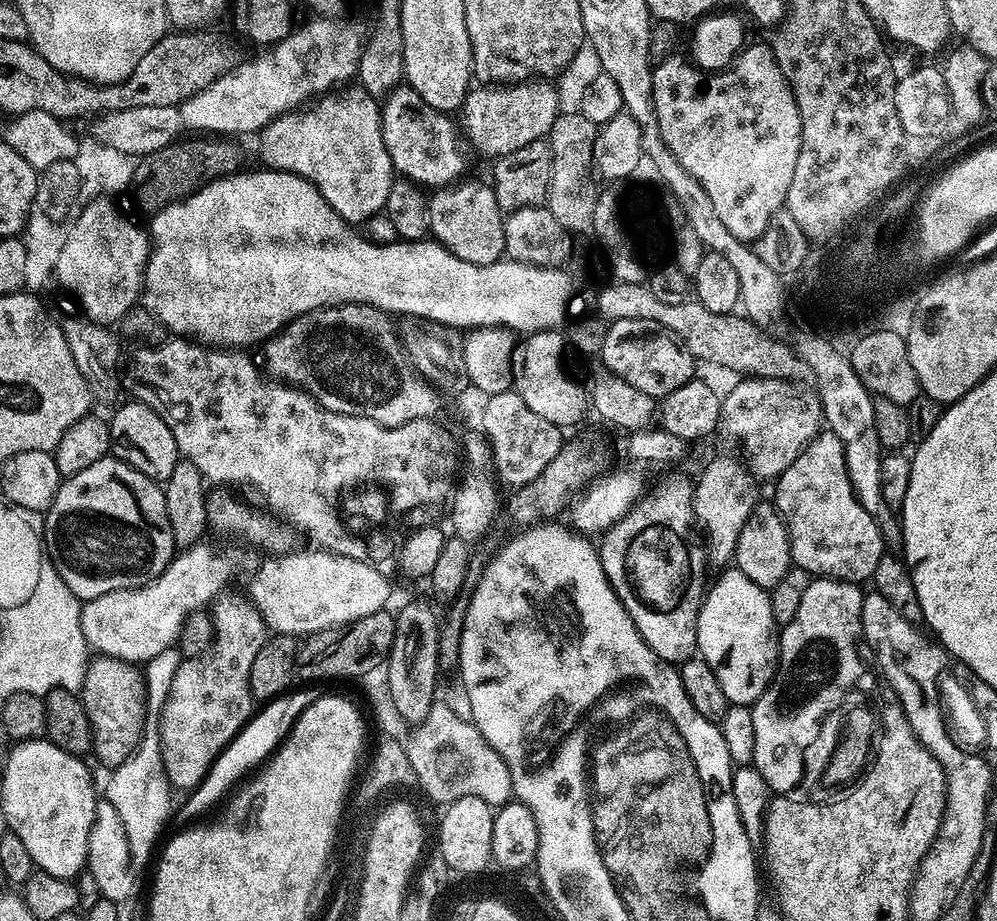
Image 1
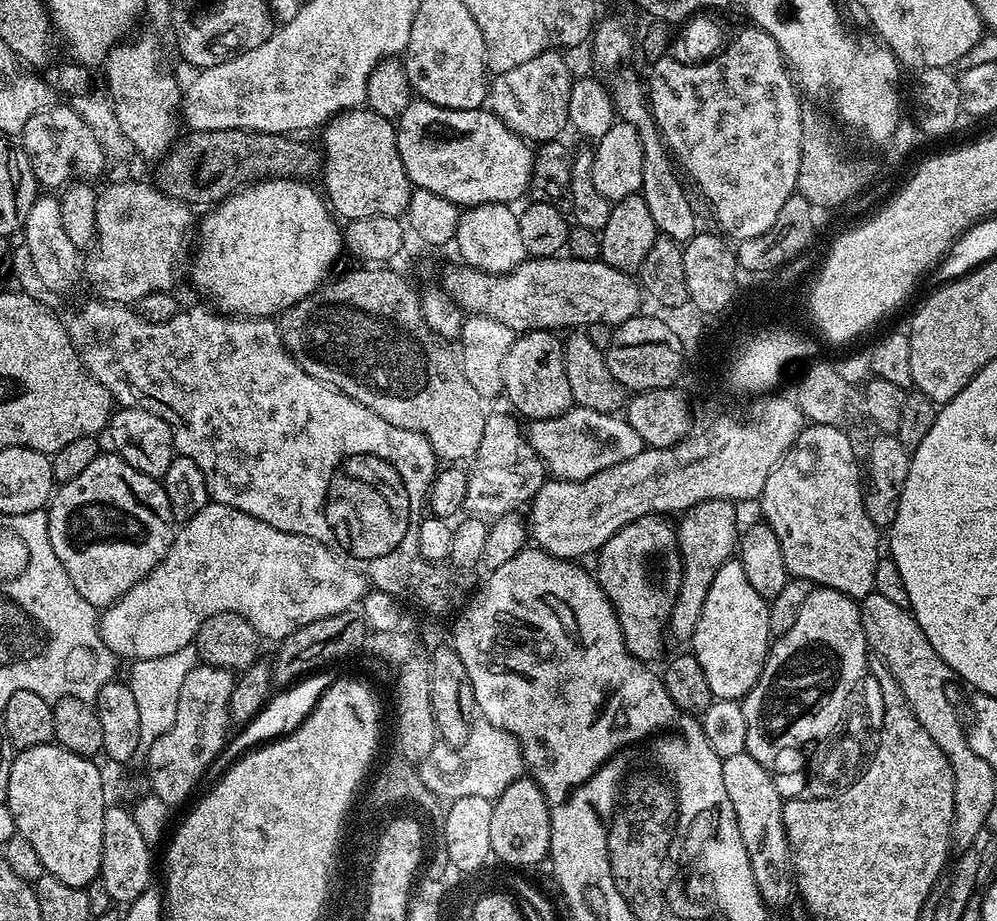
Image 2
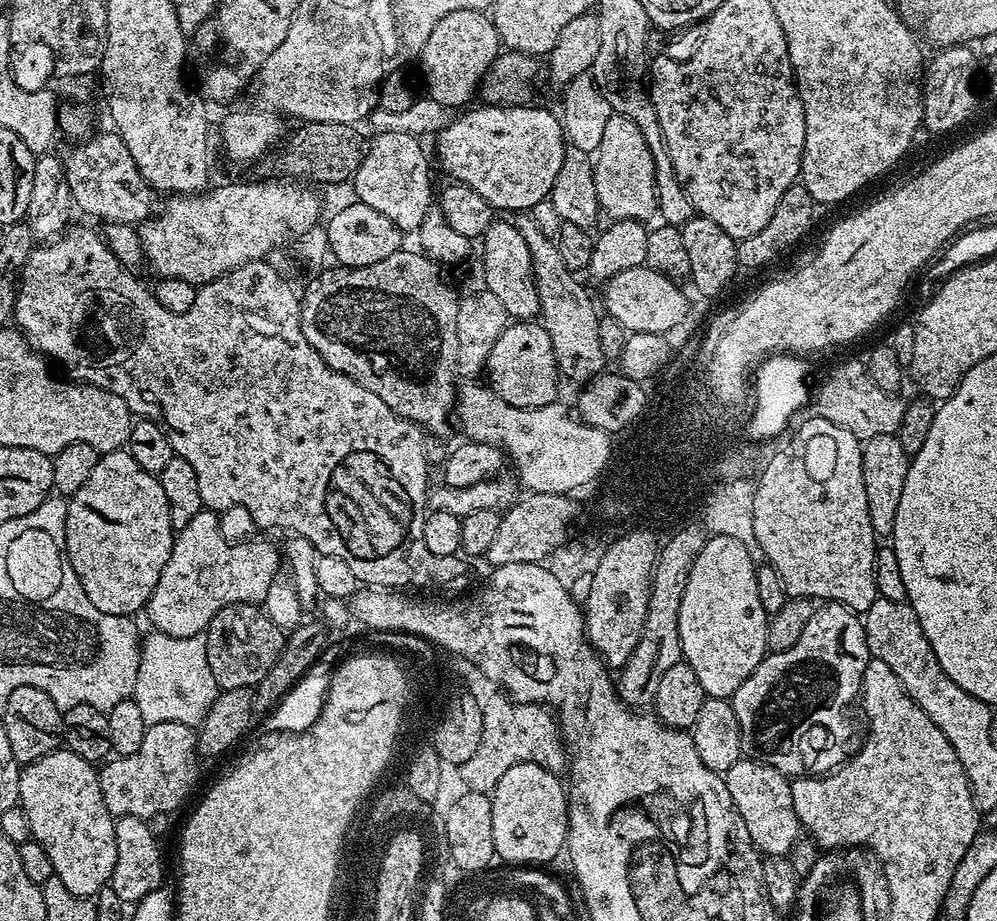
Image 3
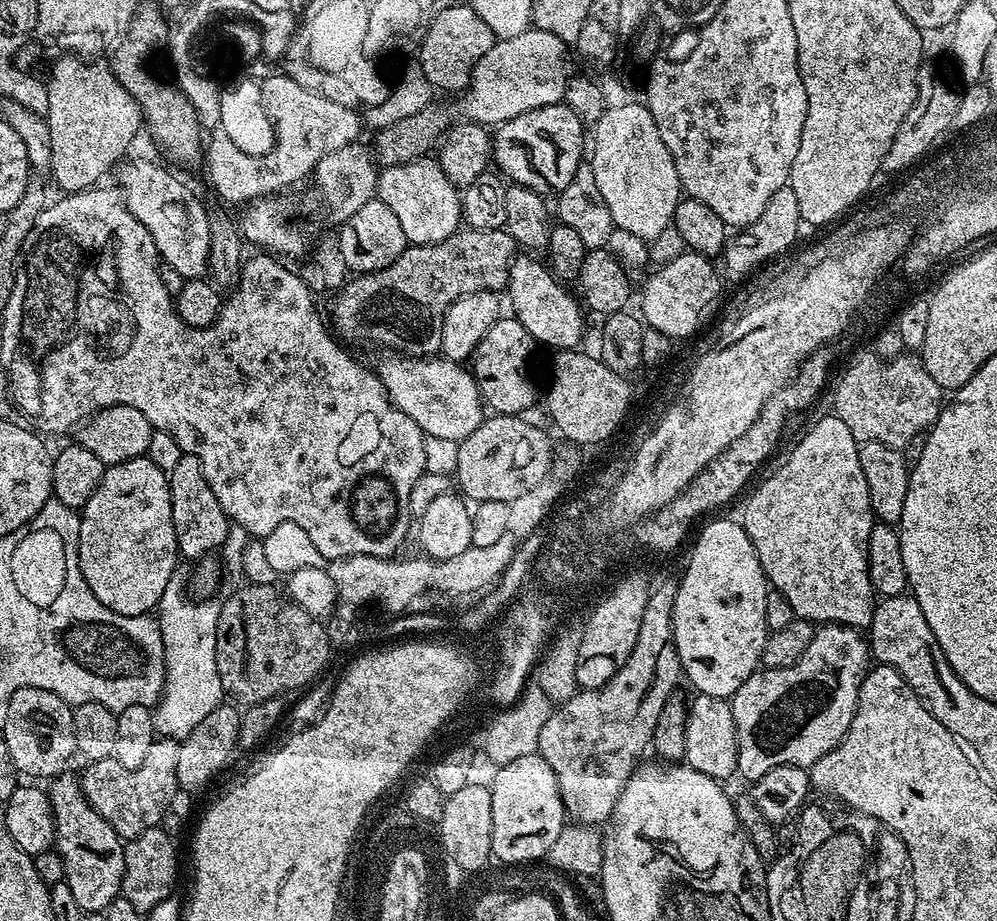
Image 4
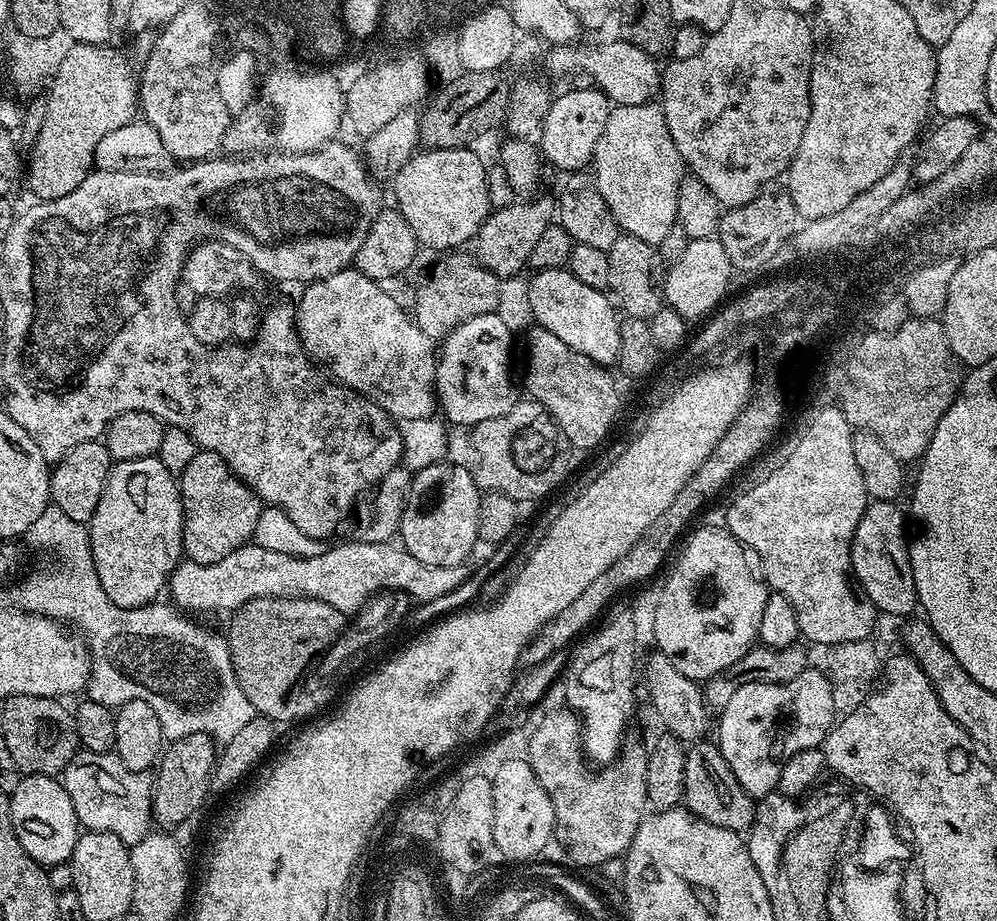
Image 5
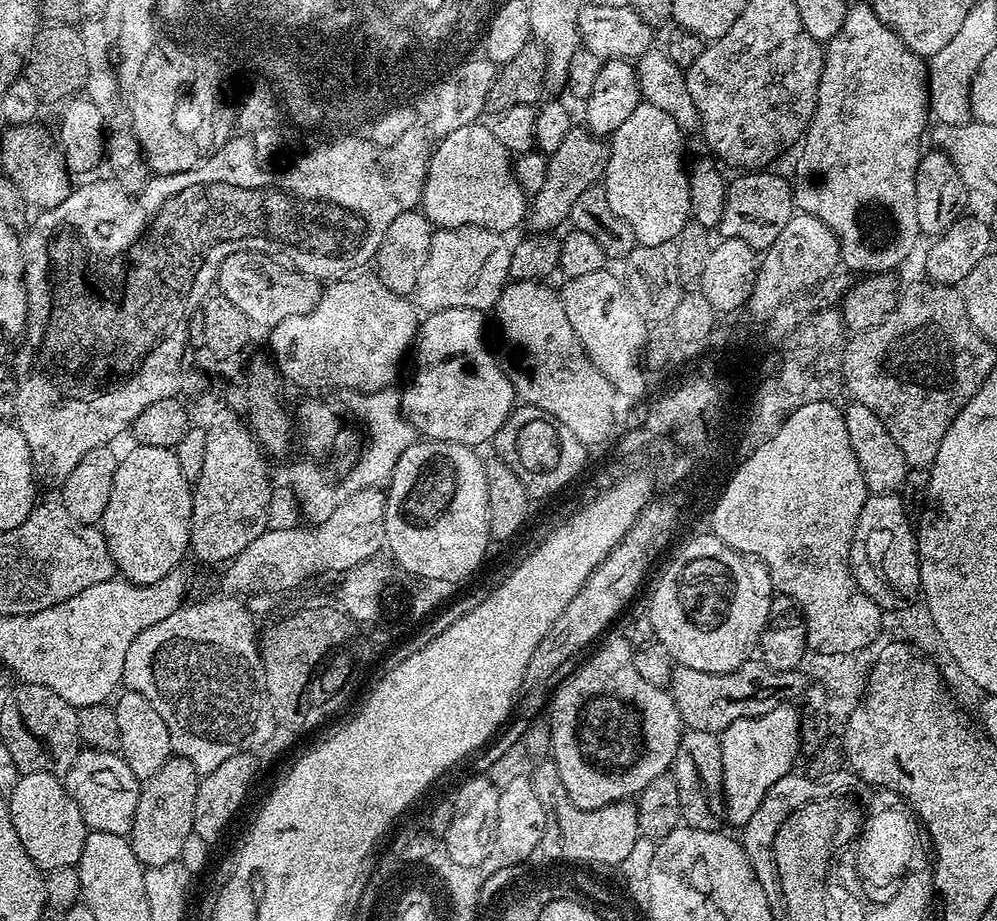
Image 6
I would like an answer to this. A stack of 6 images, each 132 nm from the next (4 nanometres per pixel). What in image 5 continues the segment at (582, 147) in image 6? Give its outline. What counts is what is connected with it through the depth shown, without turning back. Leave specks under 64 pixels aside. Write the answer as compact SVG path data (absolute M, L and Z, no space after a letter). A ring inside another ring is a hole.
M540 194L523 202L513 202L505 208L489 211L488 217L484 219L484 225L474 237L474 245L476 244L474 259L477 264L501 278L516 276L528 268L530 250L534 250L538 238L551 226L558 212L557 201L544 195Z

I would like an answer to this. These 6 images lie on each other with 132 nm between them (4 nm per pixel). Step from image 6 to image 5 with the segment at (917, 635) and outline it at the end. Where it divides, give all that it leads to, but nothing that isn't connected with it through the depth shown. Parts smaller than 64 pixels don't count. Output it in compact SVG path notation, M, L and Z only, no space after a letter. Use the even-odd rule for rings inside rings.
M882 614L876 622L877 637L871 636L866 639L859 639L857 642L836 645L816 644L807 647L809 663L825 670L828 674L834 694L835 708L839 715L845 716L852 713L868 696L883 671L883 664L886 659L886 651L884 652L884 650L888 640L894 639L895 636L897 639L900 628L898 624L900 624L899 617Z

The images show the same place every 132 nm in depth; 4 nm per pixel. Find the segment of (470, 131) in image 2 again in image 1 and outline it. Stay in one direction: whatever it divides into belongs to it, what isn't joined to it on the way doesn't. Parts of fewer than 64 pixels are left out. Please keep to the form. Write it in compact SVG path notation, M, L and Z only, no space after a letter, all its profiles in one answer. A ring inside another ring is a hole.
M397 86L383 97L380 110L382 138L392 159L392 167L401 177L428 190L439 190L461 179L464 160L456 145L458 128L447 115L422 102L413 88Z

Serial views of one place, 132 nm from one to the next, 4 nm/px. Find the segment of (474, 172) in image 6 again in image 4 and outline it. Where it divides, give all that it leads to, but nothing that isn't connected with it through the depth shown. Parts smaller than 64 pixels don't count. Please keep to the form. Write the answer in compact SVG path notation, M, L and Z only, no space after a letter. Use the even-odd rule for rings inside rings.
M432 158L395 164L379 173L376 196L390 206L409 245L433 244L450 238L461 227L460 192Z

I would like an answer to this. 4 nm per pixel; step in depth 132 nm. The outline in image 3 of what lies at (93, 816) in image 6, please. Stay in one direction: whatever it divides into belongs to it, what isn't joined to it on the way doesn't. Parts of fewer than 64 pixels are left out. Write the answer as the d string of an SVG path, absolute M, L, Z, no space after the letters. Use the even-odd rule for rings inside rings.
M162 722L150 724L142 746L129 756L109 759L99 769L102 802L113 818L137 816L149 821L163 812L172 814L196 784L197 729L191 724ZM105 767L105 768L104 768Z

